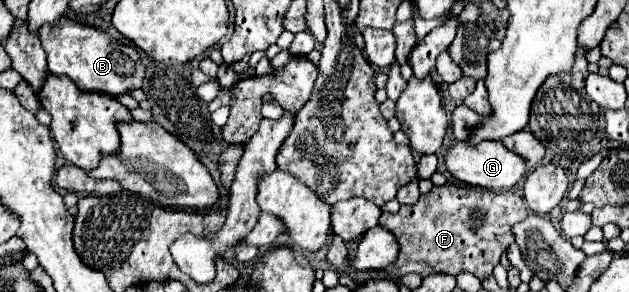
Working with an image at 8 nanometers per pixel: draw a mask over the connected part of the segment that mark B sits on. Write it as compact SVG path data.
M68 18L58 20L58 24L44 24L38 34L48 54L48 70L54 76L68 76L80 90L122 96L126 92L142 88L144 64L132 44L124 44L106 32Z

